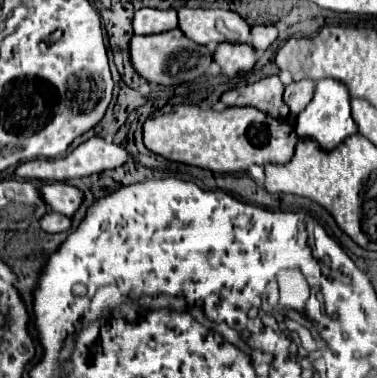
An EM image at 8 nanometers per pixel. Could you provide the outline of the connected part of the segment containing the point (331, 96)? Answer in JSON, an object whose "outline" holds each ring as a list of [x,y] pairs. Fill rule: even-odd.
{"outline":[[[322,79],[316,85],[314,99],[310,105],[298,115],[296,119],[296,133],[298,137],[310,137],[320,143],[322,149],[334,149],[338,147],[348,135],[358,133],[358,127],[354,125],[354,119],[350,115],[350,95],[348,89],[336,79]]]}

